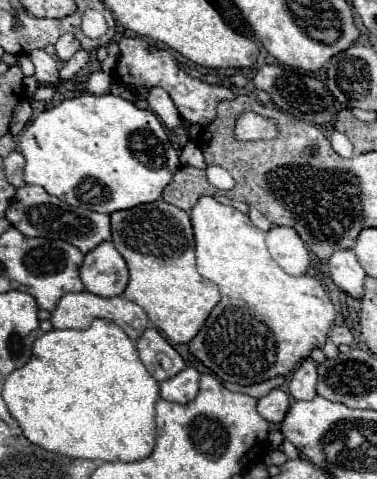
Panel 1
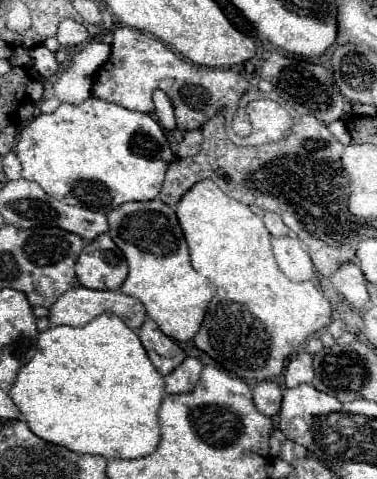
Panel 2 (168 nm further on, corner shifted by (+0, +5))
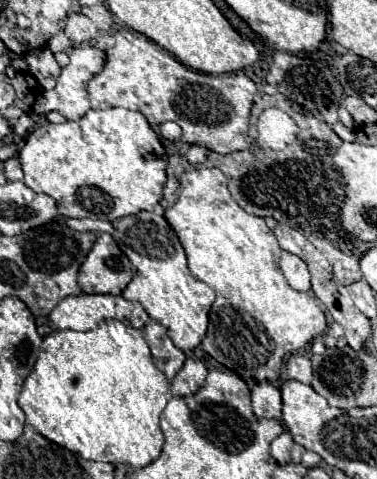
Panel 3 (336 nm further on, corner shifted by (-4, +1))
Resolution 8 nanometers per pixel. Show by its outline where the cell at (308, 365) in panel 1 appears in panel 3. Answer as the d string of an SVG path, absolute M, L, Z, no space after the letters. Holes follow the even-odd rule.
M291 354L287 364L287 376L301 382L301 384L311 384L311 378L313 378L313 370L311 370L311 362L307 356L303 354Z

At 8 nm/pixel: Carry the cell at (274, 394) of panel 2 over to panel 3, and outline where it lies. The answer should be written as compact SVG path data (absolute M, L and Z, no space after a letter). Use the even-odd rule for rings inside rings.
M259 382L251 388L251 404L261 418L281 418L281 392L269 382Z

